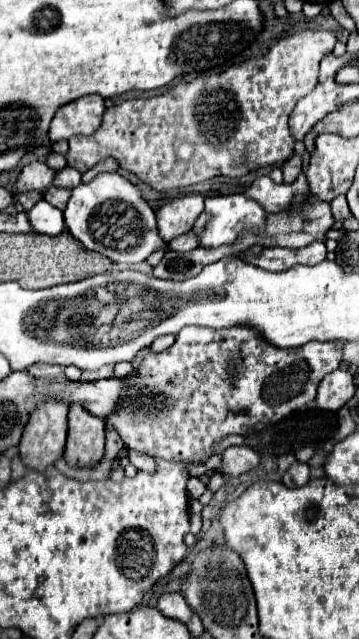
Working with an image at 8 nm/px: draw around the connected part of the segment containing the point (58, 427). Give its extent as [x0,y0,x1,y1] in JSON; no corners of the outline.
[19,401,67,471]

